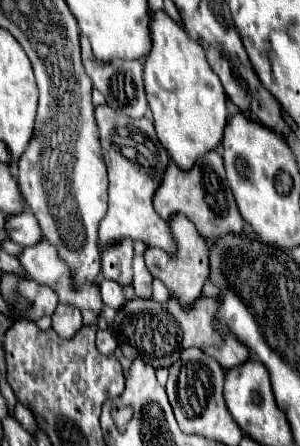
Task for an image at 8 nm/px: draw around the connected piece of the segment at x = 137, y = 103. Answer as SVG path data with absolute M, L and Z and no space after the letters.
M81 36L81 56L83 56L85 70L93 80L93 86L97 90L101 90L101 94L107 98L107 104L113 110L117 110L119 114L129 116L129 118L141 118L147 114L147 100L145 100L145 90L143 90L143 62L141 60L97 62L87 36Z

